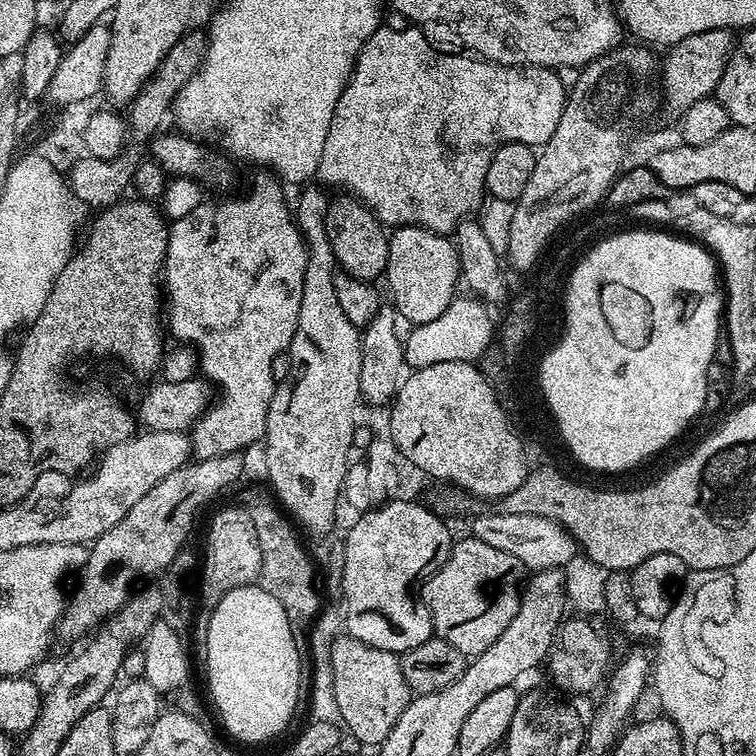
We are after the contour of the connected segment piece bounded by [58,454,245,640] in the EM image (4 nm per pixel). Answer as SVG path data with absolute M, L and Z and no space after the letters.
M243 455L219 456L205 460L193 459L174 474L169 474L144 495L114 530L98 537L88 548L88 561L79 569L80 581L70 592L64 605L64 615L58 625L59 635L72 640L75 636L87 637L97 626L115 616L128 601L131 586L143 576L171 569L174 558L185 547L196 515L244 472Z

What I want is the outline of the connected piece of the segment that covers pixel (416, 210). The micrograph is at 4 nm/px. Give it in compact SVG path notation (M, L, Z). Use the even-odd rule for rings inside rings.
M381 26L376 29L374 34L370 34L370 38L364 43L362 50L358 54L350 82L346 86L346 90L342 90L342 98L338 98L338 106L334 106L334 118L330 122L330 130L326 134L326 146L322 146L322 158L316 167L315 179L317 181L321 180L319 181L321 185L327 186L326 184L333 184L336 190L343 190L345 193L351 194L355 196L356 199L361 200L361 202L378 217L381 224L385 226L415 226L417 228L425 228L431 232L452 234L455 233L461 220L467 220L473 214L481 211L482 205L486 200L486 189L484 187L484 183L486 182L486 170L490 170L490 158L494 158L494 154L503 144L531 144L533 146L542 146L550 138L550 134L554 134L554 130L558 126L558 118L562 118L562 110L564 109L566 99L566 84L562 79L561 73L551 68L533 68L531 66L517 66L515 64L494 64L491 60L477 58L472 54L464 54L468 56L455 56L452 52L439 52L416 28L419 27L409 26L404 30L395 32L385 26Z

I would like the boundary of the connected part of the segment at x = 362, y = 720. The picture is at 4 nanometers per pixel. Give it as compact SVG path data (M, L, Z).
M341 634L330 650L330 666L333 668L339 719L342 724L344 722L346 732L360 740L364 746L383 744L414 695L412 687L402 674L400 656L394 652L378 650L374 646L366 646L353 636Z

